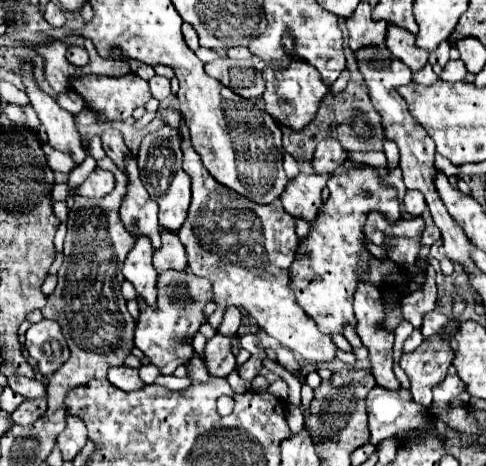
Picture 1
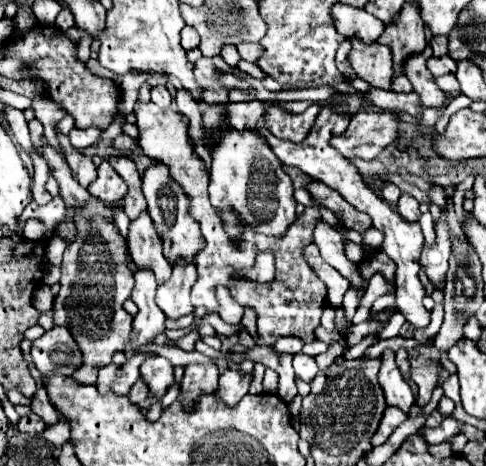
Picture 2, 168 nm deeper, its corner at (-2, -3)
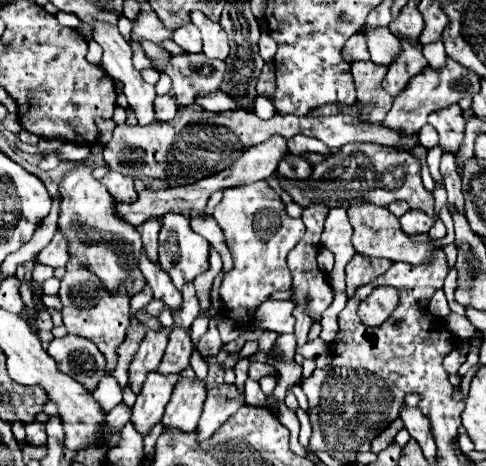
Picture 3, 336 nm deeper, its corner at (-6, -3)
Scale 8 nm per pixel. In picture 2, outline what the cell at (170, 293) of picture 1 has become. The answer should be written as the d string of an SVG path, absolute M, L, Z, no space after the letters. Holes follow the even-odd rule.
M162 356L146 358L144 364L140 366L140 378L148 386L148 398L160 402L166 390L174 384L174 368Z

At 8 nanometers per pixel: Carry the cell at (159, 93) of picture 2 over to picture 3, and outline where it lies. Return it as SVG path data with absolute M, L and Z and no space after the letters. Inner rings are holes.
M164 94L164 96L156 96L154 110L156 110L156 118L160 122L166 122L166 120L172 120L174 118L178 106L176 106L176 100L170 94Z

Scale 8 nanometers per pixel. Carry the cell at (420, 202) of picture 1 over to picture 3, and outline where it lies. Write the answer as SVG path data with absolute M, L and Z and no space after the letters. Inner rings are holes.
M408 210L402 218L400 218L400 224L402 224L402 230L406 234L416 234L416 232L428 232L434 224L434 218L432 216L426 216L426 212L414 212L414 210Z

